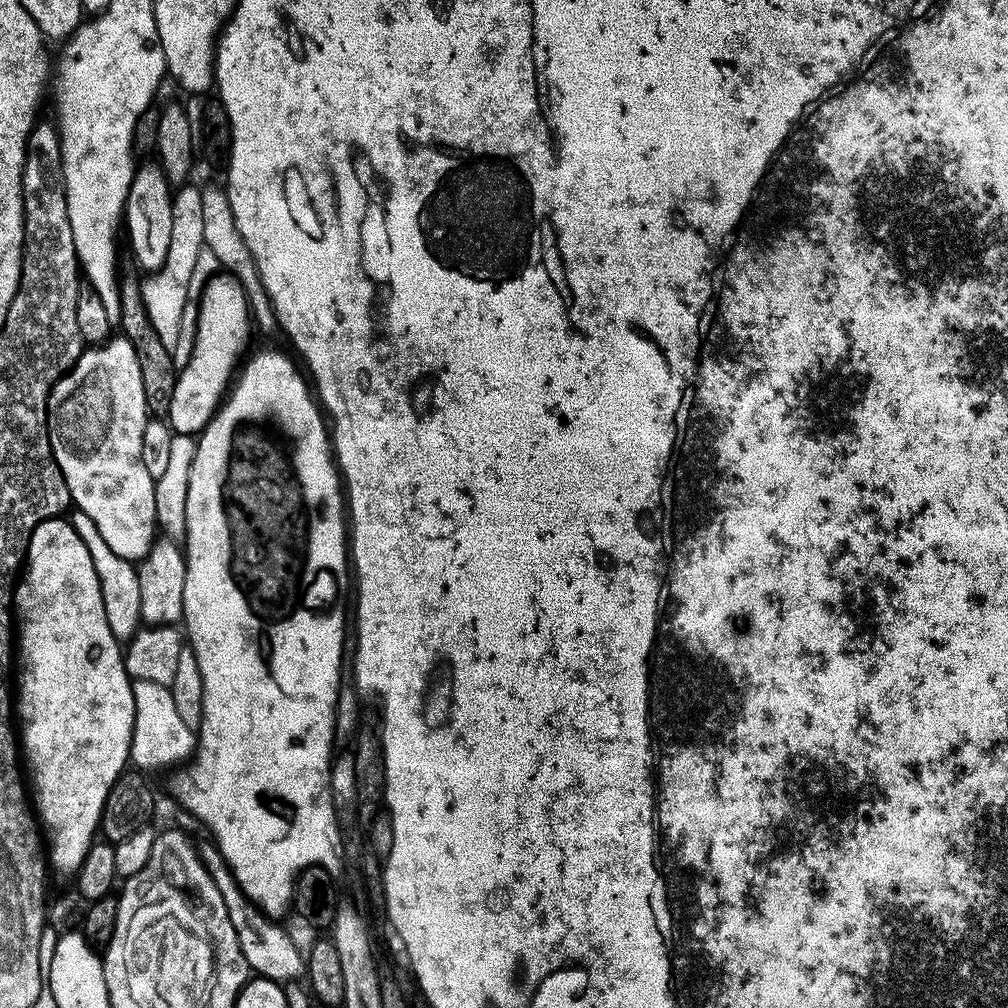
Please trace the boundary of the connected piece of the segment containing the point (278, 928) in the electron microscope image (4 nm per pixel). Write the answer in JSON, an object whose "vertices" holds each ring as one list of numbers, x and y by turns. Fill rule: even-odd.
{"vertices":[[203,838,195,841,196,852,206,866,206,870,214,878,214,886,218,886,218,894,222,894,222,902,226,902,226,914,230,914,230,926,234,926,234,934,238,934,238,946,246,958,249,969,259,977,287,984,301,979,306,972,306,962,294,941,288,937,283,923,267,916,262,909,256,907,251,900,244,897,243,890,238,886,232,873,228,871,228,863,216,849,211,839]]}

